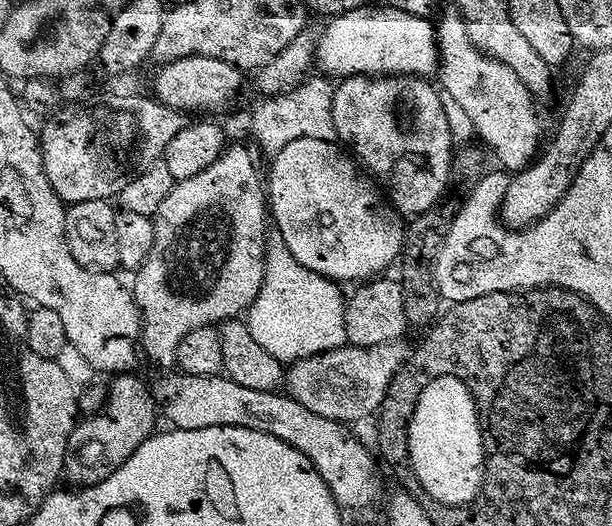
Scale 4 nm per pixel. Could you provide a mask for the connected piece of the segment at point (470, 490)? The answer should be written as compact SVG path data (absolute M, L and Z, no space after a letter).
M436 377L423 388L408 426L408 450L413 470L432 501L466 507L477 498L485 473L485 447L477 406L457 377Z

